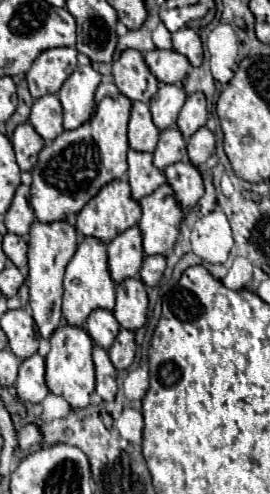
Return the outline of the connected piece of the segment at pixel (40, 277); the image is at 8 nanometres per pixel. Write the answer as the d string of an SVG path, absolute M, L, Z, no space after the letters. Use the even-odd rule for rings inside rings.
M32 221L28 233L28 287L30 287L30 307L32 317L40 329L40 335L48 339L52 331L62 323L62 279L74 249L78 247L78 229L70 221Z

